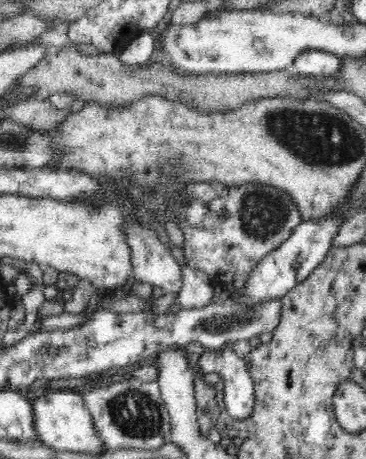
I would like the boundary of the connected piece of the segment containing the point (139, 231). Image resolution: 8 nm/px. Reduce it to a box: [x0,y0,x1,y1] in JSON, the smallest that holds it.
[125,221,185,295]

